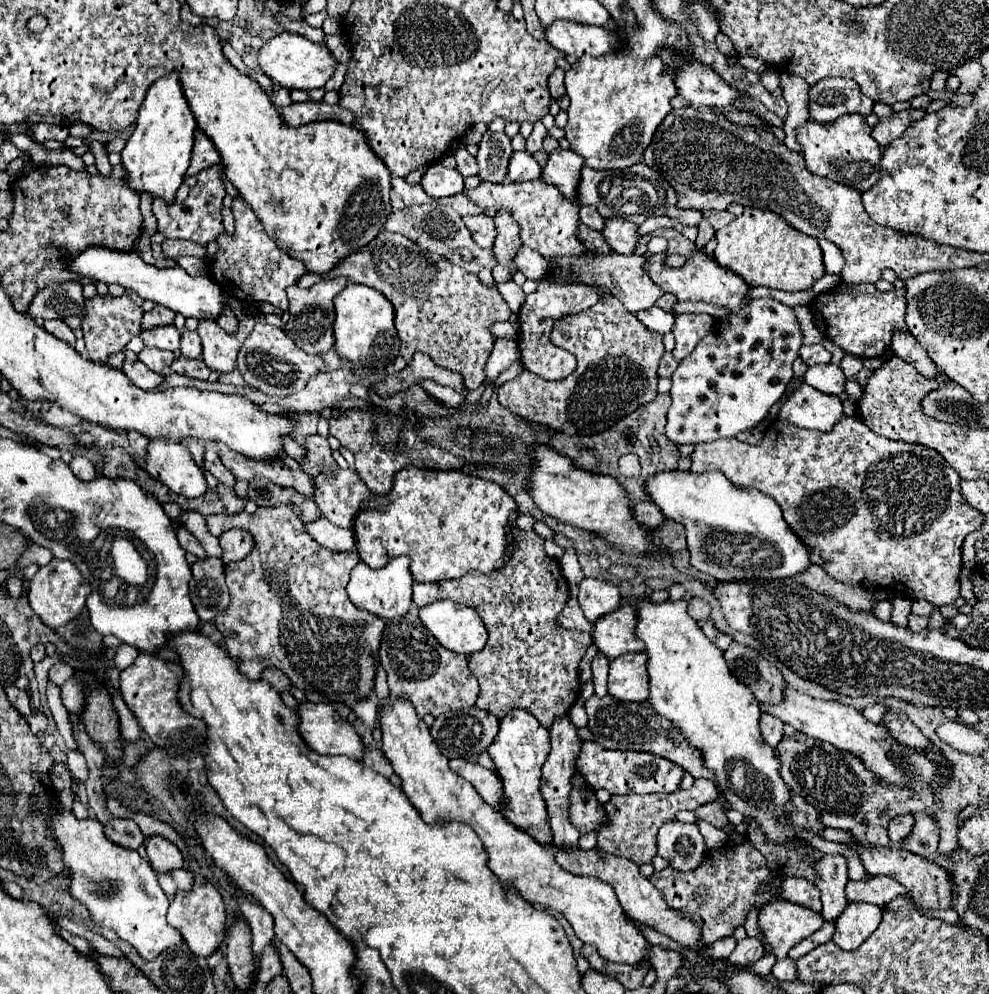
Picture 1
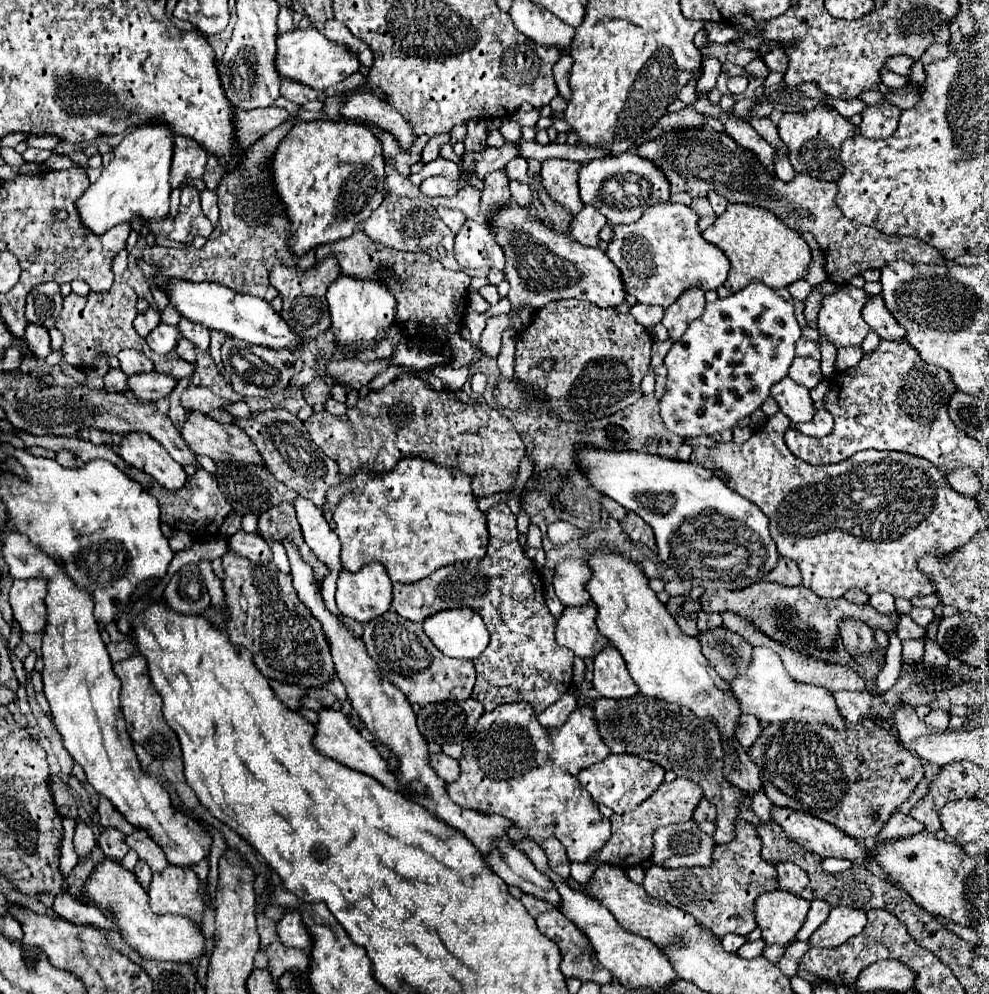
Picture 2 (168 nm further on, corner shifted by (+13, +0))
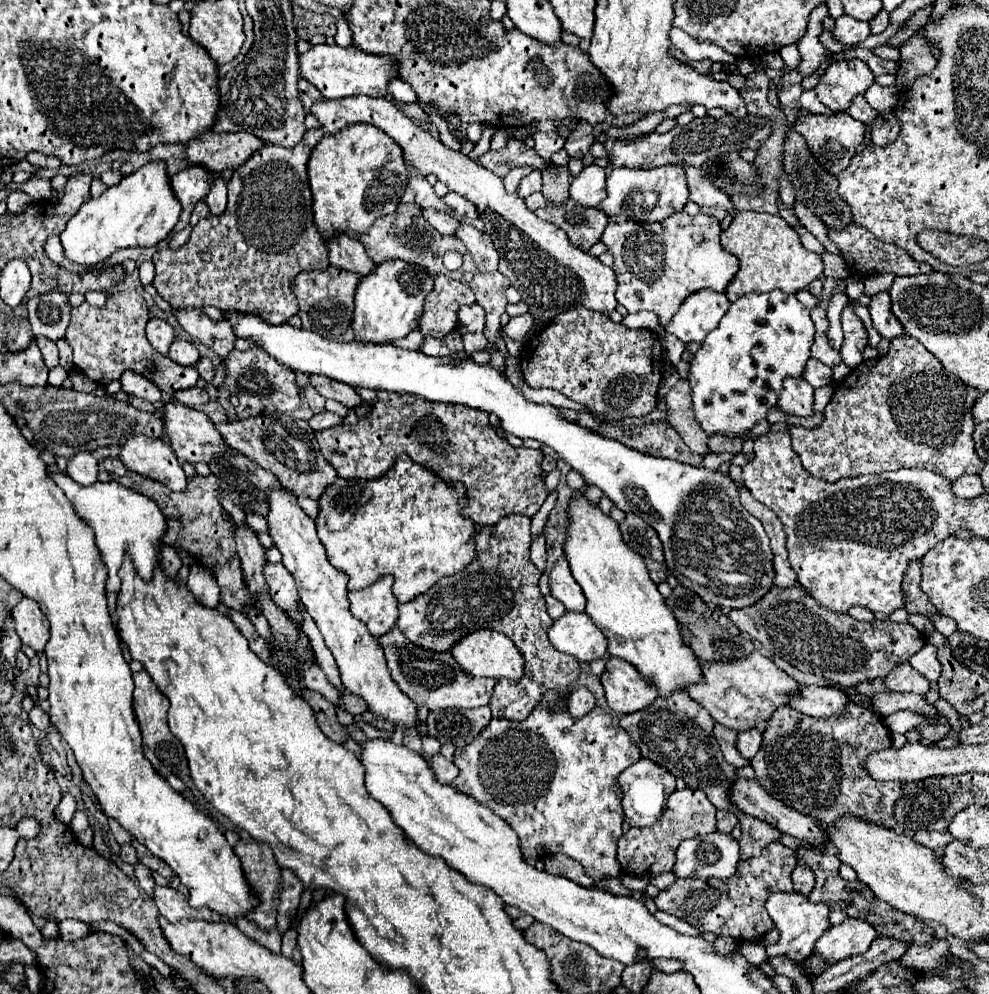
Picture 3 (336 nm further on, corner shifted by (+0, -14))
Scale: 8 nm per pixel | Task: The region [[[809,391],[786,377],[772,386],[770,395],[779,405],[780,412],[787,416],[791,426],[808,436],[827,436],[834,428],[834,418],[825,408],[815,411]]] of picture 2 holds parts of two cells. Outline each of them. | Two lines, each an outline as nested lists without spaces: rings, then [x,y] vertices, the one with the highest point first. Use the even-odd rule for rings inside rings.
[[[788,377],[772,386],[770,395],[779,405],[780,412],[787,416],[791,426],[813,420],[816,411],[809,391]]]
[[[822,408],[822,410],[816,410],[811,422],[801,423],[795,427],[808,436],[824,437],[833,430],[834,418],[828,410]]]

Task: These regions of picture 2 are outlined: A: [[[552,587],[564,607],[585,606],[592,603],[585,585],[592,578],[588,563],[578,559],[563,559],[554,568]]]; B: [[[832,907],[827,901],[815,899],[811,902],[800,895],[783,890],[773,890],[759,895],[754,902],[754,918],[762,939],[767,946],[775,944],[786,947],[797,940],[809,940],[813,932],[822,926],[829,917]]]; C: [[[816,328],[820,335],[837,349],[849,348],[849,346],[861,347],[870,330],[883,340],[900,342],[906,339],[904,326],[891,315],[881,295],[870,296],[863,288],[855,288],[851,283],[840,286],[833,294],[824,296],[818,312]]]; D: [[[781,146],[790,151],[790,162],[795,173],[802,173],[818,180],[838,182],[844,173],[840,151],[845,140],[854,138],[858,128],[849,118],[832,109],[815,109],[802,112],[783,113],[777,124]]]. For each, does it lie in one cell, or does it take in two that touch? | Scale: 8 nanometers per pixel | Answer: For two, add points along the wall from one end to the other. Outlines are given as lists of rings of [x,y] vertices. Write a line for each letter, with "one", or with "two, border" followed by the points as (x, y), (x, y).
A: one
B: two, border (810, 902), (803, 920), (796, 938)
C: two, border (871, 296), (861, 311), (864, 321), (871, 329)
D: one

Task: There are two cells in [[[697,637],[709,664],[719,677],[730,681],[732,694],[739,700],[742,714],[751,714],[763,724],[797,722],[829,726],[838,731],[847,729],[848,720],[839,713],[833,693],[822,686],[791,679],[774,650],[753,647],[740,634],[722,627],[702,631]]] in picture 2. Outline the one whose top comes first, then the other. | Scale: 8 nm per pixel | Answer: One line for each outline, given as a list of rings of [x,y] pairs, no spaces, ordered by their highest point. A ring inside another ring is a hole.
[[[714,628],[698,634],[704,657],[719,677],[730,681],[747,671],[754,647],[747,640],[727,628]]]
[[[754,647],[751,665],[747,671],[730,680],[730,687],[732,694],[739,700],[742,714],[751,714],[763,724],[797,722],[829,726],[838,731],[847,729],[848,720],[839,713],[833,693],[822,686],[791,679],[781,658],[769,648]]]

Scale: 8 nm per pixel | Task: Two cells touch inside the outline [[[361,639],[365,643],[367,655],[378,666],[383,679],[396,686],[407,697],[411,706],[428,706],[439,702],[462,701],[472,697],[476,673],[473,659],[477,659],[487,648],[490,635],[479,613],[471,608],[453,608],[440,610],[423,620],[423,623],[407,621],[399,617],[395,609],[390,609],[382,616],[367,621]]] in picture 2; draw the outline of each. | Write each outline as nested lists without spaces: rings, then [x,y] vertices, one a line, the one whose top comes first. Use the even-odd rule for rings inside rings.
[[[453,608],[431,614],[422,623],[423,631],[442,654],[450,658],[473,661],[487,648],[490,635],[479,613],[471,608]]]
[[[395,609],[367,621],[361,639],[367,655],[378,666],[383,679],[396,686],[411,706],[428,706],[439,702],[462,701],[472,697],[476,673],[473,661],[450,658],[442,654],[425,635],[422,623],[399,617]]]

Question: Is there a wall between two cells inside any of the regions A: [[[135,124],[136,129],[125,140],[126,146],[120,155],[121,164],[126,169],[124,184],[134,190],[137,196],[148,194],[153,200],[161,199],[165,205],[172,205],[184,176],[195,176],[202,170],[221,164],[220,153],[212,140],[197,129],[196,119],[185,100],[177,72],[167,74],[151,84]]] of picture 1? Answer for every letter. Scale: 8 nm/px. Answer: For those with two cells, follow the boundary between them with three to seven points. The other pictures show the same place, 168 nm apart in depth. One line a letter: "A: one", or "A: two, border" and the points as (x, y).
A: two, border (197, 129), (193, 134), (193, 144), (185, 175)

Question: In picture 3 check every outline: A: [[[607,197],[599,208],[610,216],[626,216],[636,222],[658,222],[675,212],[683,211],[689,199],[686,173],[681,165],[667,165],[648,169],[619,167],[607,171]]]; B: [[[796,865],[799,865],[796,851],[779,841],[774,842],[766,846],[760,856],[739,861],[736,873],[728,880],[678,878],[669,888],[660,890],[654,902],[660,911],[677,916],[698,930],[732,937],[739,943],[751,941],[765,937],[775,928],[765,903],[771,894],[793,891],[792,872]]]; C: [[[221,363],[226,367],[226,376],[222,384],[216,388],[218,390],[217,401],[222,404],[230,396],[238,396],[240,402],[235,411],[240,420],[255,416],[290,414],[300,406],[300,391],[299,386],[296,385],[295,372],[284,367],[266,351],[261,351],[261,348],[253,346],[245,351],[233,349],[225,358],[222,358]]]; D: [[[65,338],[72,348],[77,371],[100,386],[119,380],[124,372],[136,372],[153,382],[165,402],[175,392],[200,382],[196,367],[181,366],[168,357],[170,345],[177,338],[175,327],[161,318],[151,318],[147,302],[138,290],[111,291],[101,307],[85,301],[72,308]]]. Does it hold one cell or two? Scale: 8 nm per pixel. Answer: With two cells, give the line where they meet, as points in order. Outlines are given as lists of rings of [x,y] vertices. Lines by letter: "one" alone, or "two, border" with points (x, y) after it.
A: one
B: one
C: one
D: two, border (150, 317), (144, 329), (146, 338), (159, 353), (166, 355)

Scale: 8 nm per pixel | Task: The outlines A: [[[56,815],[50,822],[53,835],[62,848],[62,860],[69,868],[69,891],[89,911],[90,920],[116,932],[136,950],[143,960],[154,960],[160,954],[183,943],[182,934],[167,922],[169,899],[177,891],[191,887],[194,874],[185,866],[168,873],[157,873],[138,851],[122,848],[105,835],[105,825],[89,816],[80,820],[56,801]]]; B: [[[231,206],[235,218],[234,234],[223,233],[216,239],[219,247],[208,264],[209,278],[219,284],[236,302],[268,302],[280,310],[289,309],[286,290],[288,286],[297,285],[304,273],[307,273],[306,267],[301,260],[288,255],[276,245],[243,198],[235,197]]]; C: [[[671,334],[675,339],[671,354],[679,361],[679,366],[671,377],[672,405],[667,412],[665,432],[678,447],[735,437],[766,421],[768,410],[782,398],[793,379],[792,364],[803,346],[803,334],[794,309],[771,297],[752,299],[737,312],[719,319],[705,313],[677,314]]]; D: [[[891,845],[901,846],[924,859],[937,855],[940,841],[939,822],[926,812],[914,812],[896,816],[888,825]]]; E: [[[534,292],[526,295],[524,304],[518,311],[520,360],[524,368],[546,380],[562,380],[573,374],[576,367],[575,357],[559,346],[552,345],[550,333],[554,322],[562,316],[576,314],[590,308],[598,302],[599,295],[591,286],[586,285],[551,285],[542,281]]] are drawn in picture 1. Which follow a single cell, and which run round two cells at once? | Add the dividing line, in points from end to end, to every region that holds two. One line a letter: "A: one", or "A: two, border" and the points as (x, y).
A: two, border (157, 873), (157, 883), (168, 899)
B: one
C: two, border (715, 319), (708, 331), (679, 361)
D: two, border (914, 813), (914, 825), (903, 840), (902, 845)
E: one

